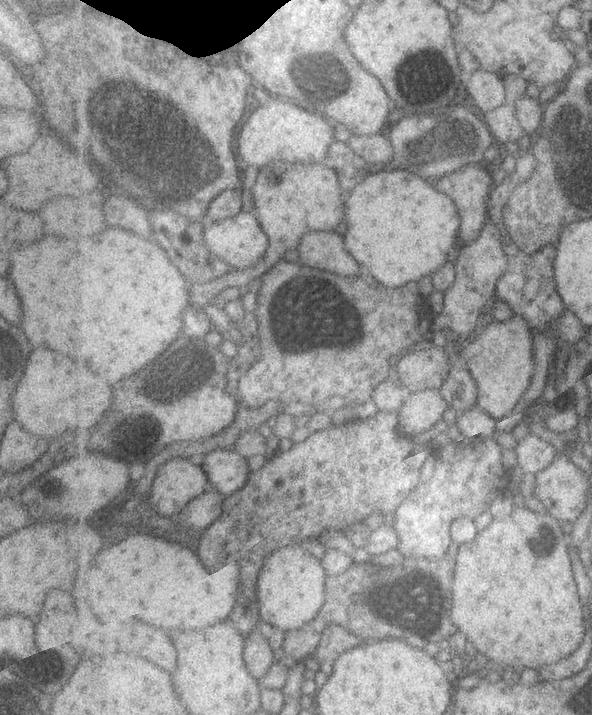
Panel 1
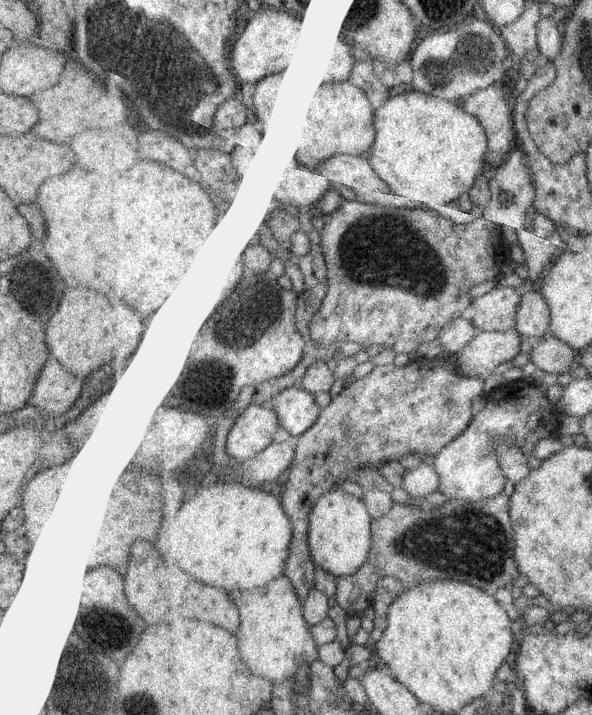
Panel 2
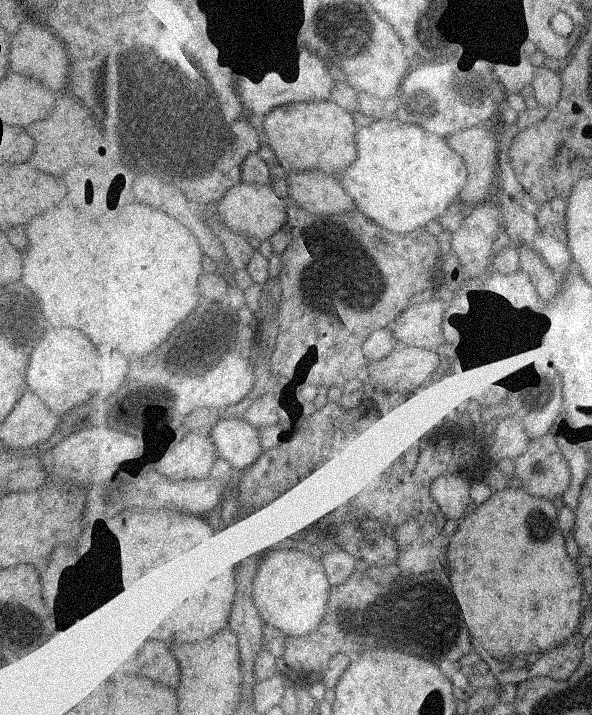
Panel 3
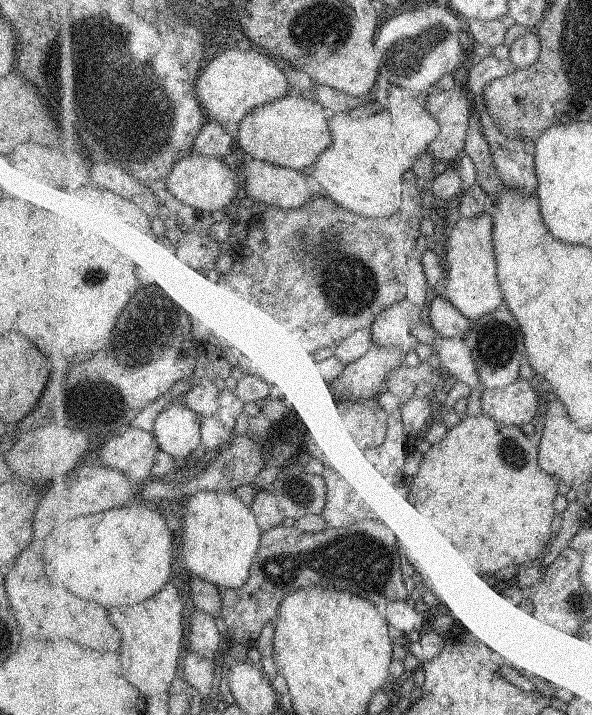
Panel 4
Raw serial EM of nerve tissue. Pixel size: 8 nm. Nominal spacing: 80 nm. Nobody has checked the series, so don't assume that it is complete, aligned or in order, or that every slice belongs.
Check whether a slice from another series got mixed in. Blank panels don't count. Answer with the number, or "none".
none

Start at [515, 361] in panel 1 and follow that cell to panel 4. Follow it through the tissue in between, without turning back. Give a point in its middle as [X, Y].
[474, 287]

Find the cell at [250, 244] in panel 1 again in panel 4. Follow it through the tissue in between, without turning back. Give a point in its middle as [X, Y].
[203, 182]

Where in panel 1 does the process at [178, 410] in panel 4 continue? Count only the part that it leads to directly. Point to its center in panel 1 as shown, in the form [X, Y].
[228, 471]

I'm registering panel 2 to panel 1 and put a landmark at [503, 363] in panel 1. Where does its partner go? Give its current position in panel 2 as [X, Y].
[584, 297]

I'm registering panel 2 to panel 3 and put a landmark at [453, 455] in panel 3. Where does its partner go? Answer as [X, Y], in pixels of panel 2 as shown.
[511, 414]

